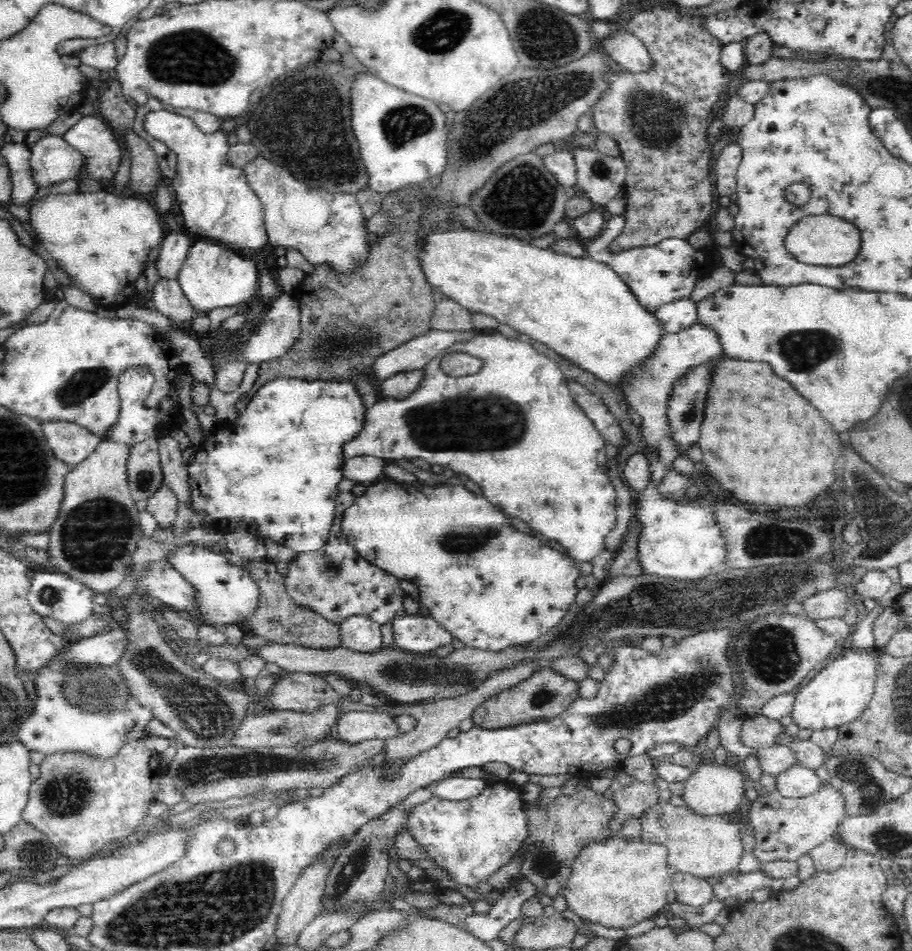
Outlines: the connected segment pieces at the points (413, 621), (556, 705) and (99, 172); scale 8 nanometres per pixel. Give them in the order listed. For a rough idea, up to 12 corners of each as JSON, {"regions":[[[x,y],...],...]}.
{"regions":[[[430,615],[392,620],[393,644],[428,654],[454,637]],[[551,668],[492,696],[472,714],[496,730],[550,720],[579,698]],[[84,115],[62,136],[86,174],[110,187],[124,145],[105,120]]]}

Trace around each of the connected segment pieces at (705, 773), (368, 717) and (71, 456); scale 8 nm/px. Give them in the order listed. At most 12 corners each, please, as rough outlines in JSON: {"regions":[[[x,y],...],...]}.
{"regions":[[[709,757],[683,782],[686,807],[706,817],[742,802],[744,772]],[[344,713],[334,736],[356,744],[401,732],[389,714]],[[43,422],[56,458],[72,468],[102,441],[74,422]]]}

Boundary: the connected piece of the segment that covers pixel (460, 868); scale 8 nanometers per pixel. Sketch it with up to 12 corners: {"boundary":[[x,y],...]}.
{"boundary":[[517,785],[433,794],[406,831],[475,890],[528,838]]}

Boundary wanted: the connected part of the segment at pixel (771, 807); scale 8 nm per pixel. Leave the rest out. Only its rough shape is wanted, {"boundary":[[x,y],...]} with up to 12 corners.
{"boundary":[[829,783],[751,804],[760,864],[797,861],[838,834],[845,798]]}

